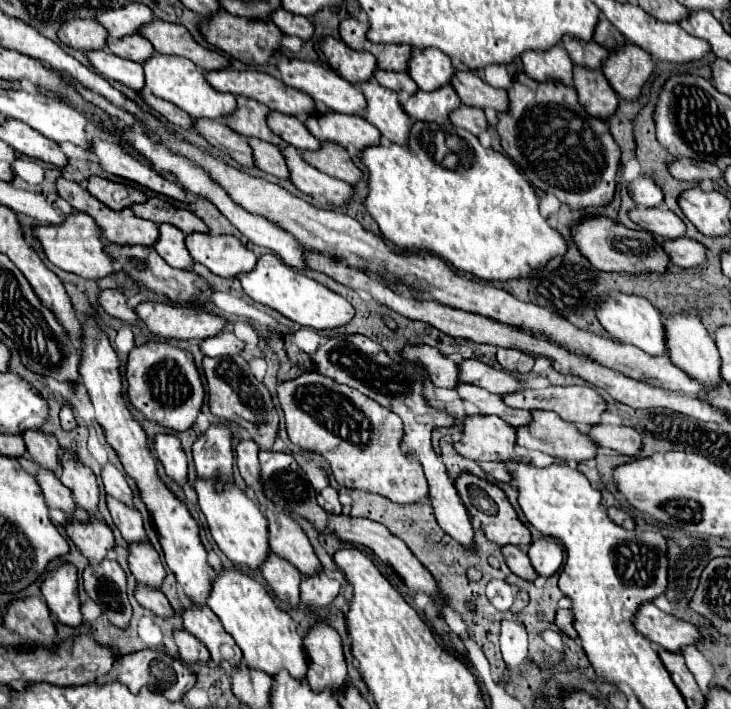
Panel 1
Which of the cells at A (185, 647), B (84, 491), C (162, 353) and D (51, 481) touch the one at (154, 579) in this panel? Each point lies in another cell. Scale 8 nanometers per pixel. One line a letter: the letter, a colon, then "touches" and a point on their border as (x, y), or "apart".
A: apart
B: apart
C: apart
D: apart

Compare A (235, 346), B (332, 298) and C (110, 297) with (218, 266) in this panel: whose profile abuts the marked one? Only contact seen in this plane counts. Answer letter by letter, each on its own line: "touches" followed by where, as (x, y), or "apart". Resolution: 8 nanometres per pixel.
A: apart
B: touches (249, 270)
C: apart

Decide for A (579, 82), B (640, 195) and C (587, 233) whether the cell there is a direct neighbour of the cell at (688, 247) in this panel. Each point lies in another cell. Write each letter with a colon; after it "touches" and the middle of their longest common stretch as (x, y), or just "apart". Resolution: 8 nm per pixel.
A: apart
B: apart
C: touches (665, 251)

